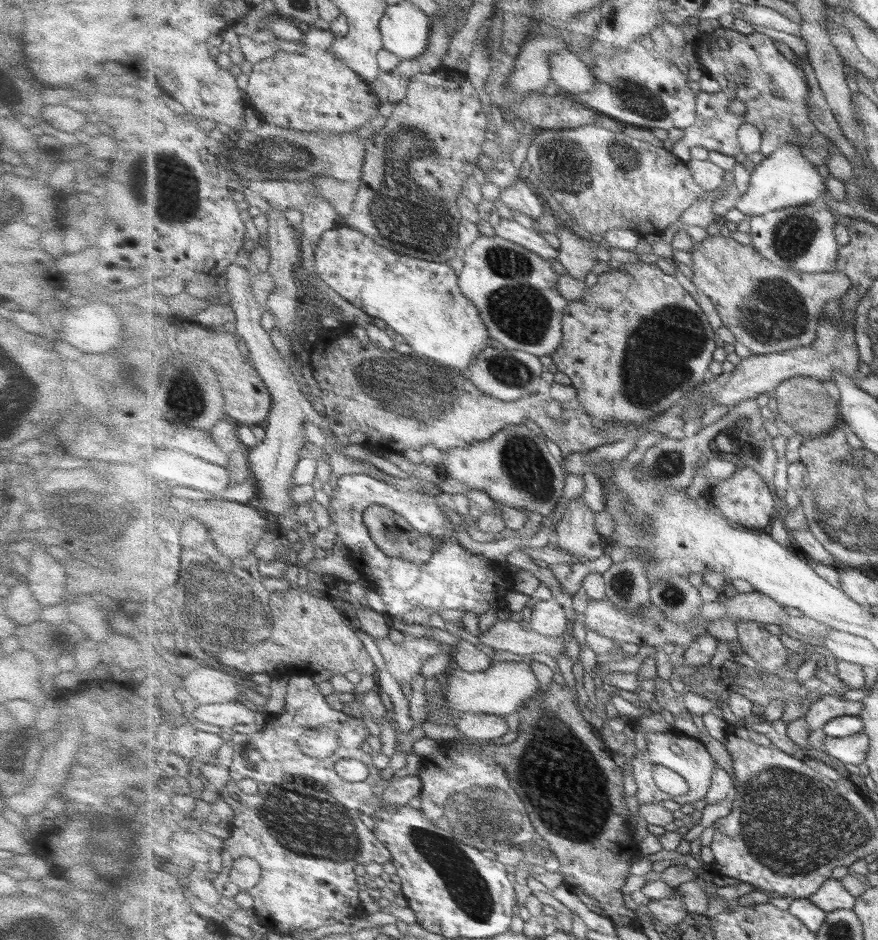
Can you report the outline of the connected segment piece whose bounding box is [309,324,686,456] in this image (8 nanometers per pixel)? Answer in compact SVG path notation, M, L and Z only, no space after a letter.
M355 324L339 325L331 329L323 330L317 340L313 342L309 349L309 367L312 375L321 390L320 398L324 404L326 418L330 431L338 438L340 445L358 444L365 447L373 447L378 450L388 450L388 452L403 453L404 450L421 450L427 444L434 444L442 454L456 448L470 447L473 443L489 440L497 433L501 433L505 428L511 426L524 426L525 419L538 425L546 437L555 442L563 456L575 454L582 456L599 446L613 444L617 440L637 440L644 434L659 431L662 436L667 438L682 439L685 437L685 421L683 420L683 401L669 408L657 420L651 420L651 424L643 424L639 428L627 428L627 426L603 426L597 428L587 410L583 408L578 398L569 402L559 402L549 396L546 391L539 394L527 394L519 400L511 403L498 400L485 392L481 392L469 375L467 378L457 370L443 368L435 360L427 359L419 355L401 355L395 350L382 350L371 342L366 327L358 327Z

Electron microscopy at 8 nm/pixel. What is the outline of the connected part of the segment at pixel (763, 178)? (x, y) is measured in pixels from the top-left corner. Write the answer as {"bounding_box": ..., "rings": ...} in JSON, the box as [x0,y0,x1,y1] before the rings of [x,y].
{"bounding_box":[736,144,828,217],"rings":[[[783,144],[772,156],[757,164],[752,171],[747,192],[737,195],[736,209],[750,217],[761,216],[767,212],[781,210],[810,202],[828,196],[825,179],[817,171],[814,164],[807,161],[805,148],[795,147],[794,144]]]}

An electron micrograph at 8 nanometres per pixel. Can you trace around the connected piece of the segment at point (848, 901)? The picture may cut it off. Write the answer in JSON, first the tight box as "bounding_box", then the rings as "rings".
{"bounding_box":[809,879,858,913],"rings":[[[830,879],[819,888],[815,895],[809,898],[816,906],[827,913],[841,910],[853,910],[858,904],[858,898],[851,895],[841,880]]]}

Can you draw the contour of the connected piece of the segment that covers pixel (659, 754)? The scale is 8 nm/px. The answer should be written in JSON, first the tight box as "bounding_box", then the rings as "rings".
{"bounding_box":[631,731,710,804],"rings":[[[676,731],[662,732],[661,734],[653,732],[653,734],[646,737],[646,741],[648,742],[647,748],[645,750],[635,750],[634,758],[631,760],[633,776],[637,784],[635,795],[639,804],[659,803],[659,800],[661,800],[661,789],[657,786],[653,776],[655,765],[666,766],[687,779],[690,789],[687,794],[675,798],[679,804],[695,804],[701,798],[706,798],[710,762],[705,750],[705,744],[702,744],[698,738],[687,737],[685,734]]]}

